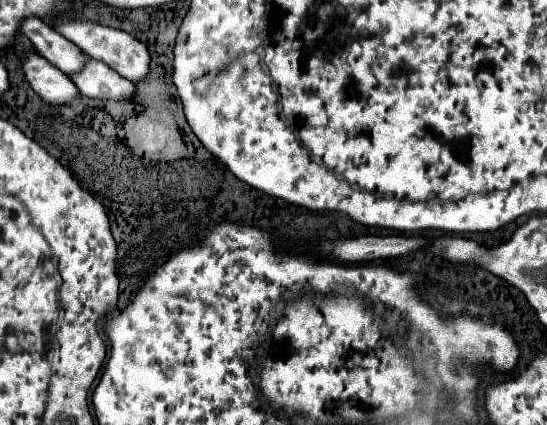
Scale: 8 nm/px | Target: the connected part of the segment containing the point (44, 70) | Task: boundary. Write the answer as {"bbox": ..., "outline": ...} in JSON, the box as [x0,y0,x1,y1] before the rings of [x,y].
{"bbox":[23,53,79,105],"outline":[[[39,53],[25,55],[23,71],[31,89],[49,105],[69,105],[79,97],[79,89],[69,75],[59,71]]]}

